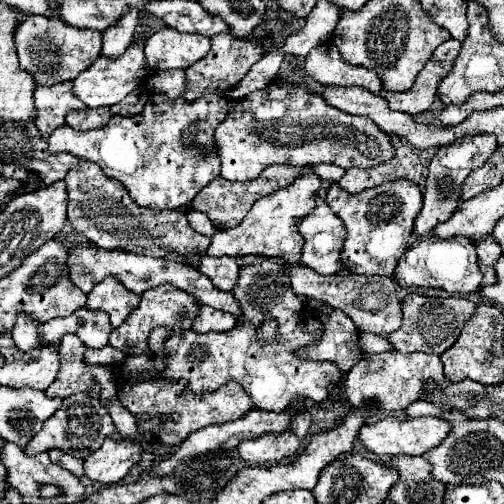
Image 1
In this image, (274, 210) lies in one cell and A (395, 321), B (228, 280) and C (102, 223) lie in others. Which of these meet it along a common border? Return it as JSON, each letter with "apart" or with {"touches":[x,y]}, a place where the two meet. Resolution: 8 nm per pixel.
{"A":{"touches":[291,264]},"B":{"touches":[221,255]},"C":{"touches":[207,245]}}

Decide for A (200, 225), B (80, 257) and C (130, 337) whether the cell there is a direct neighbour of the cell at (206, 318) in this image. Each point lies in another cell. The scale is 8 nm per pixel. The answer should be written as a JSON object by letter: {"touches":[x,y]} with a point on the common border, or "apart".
{"A":"apart","B":{"touches":[221,310]},"C":{"touches":[196,316]}}

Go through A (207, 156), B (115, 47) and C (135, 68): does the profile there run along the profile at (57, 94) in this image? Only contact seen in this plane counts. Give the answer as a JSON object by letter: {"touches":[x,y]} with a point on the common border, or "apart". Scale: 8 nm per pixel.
{"A":{"touches":[55,128]},"B":"apart","C":{"touches":[77,96]}}

